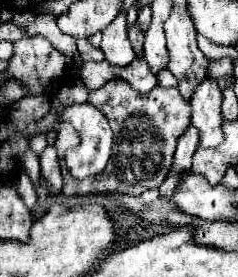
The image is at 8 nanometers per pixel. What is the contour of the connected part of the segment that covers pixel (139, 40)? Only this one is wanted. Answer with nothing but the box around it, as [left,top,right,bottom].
[128,25,144,57]

